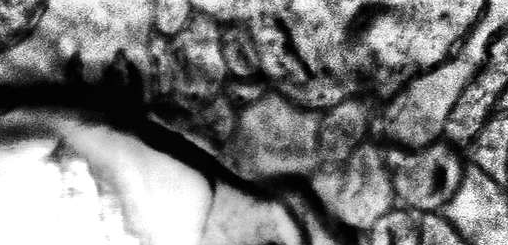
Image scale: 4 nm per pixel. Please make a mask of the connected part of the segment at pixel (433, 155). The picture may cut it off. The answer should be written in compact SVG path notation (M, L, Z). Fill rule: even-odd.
M431 144L421 150L393 148L385 151L384 161L394 182L394 192L399 203L405 204L411 211L442 212L456 196L462 183L464 165L455 147L450 144ZM410 206L411 207L410 207ZM414 209L414 210L413 210Z

